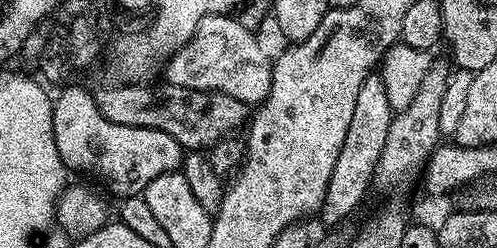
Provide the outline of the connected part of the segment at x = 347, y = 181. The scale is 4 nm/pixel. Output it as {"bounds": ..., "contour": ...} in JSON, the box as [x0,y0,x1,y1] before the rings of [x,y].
{"bounds":[319,74,394,227],"contour":[[[370,74],[363,81],[363,85],[359,85],[355,113],[351,116],[351,125],[347,125],[347,138],[343,140],[343,149],[339,149],[339,158],[335,160],[335,169],[331,169],[331,177],[327,181],[327,193],[321,202],[319,218],[327,226],[333,227],[347,218],[364,201],[373,179],[375,183],[379,153],[383,153],[383,145],[387,141],[387,129],[394,114],[387,101],[387,93],[383,89],[380,74]]]}

